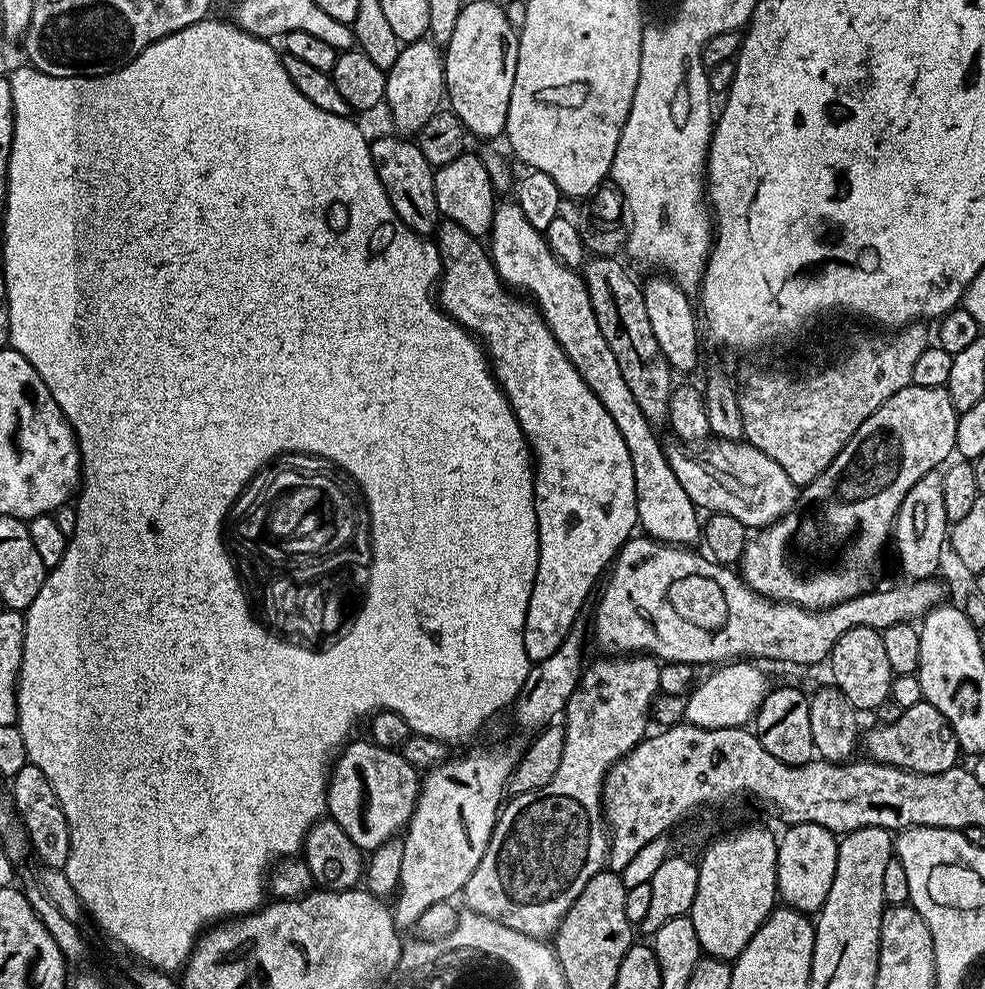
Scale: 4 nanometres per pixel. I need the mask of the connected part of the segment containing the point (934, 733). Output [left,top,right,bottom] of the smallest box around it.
[862,702,961,774]

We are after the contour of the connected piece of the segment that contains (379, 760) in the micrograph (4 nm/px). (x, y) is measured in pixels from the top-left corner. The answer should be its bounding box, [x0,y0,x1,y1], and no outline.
[327,739,422,850]

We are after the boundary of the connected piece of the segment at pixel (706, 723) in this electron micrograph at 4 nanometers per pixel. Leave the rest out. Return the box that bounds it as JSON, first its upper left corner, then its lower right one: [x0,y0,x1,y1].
[684,662,770,728]

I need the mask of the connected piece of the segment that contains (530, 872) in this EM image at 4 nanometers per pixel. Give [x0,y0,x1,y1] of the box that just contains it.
[462,654,661,937]

